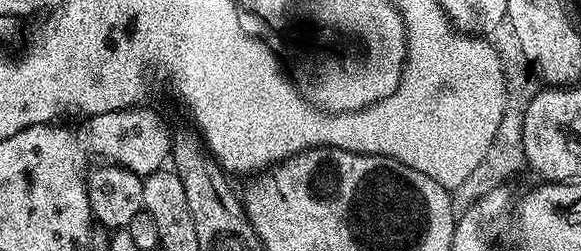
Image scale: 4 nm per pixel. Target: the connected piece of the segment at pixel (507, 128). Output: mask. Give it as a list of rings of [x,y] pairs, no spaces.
[[[502,16],[497,27],[486,35],[486,40],[499,52],[499,60],[503,66],[504,82],[507,84],[506,108],[503,110],[500,130],[487,150],[486,156],[483,157],[482,164],[462,184],[451,191],[451,208],[456,217],[464,215],[486,192],[498,185],[507,183],[508,178],[512,177],[520,168],[522,170],[526,164],[524,145],[522,144],[522,124],[525,122],[525,112],[526,108],[529,107],[530,100],[538,93],[538,85],[536,86],[532,78],[534,76],[531,67],[526,60],[522,43],[519,42],[518,32],[515,31],[510,16]]]

